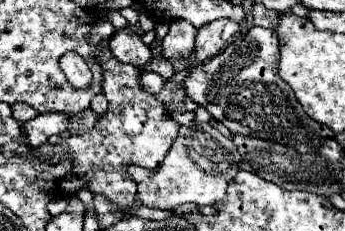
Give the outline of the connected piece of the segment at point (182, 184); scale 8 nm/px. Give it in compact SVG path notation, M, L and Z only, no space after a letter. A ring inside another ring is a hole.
M209 123L197 125L181 125L179 135L173 141L169 153L163 159L159 169L141 169L141 167L127 167L131 177L137 183L137 199L155 209L171 209L181 203L197 203L197 205L213 205L223 199L227 183L237 175L239 161L237 161L237 147L225 135L221 135Z

